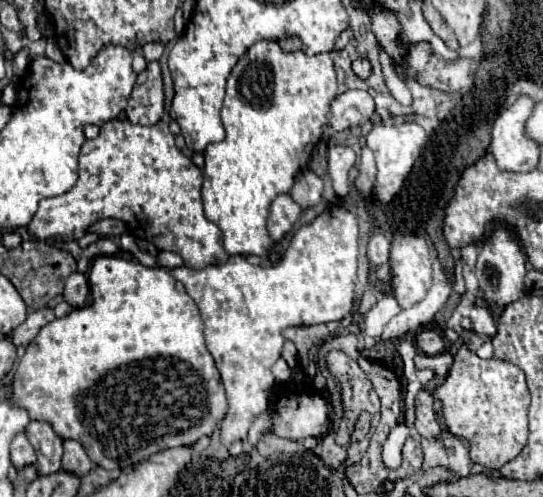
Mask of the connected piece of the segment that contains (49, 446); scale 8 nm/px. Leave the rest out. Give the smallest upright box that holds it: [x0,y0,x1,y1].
[25,421,63,475]

